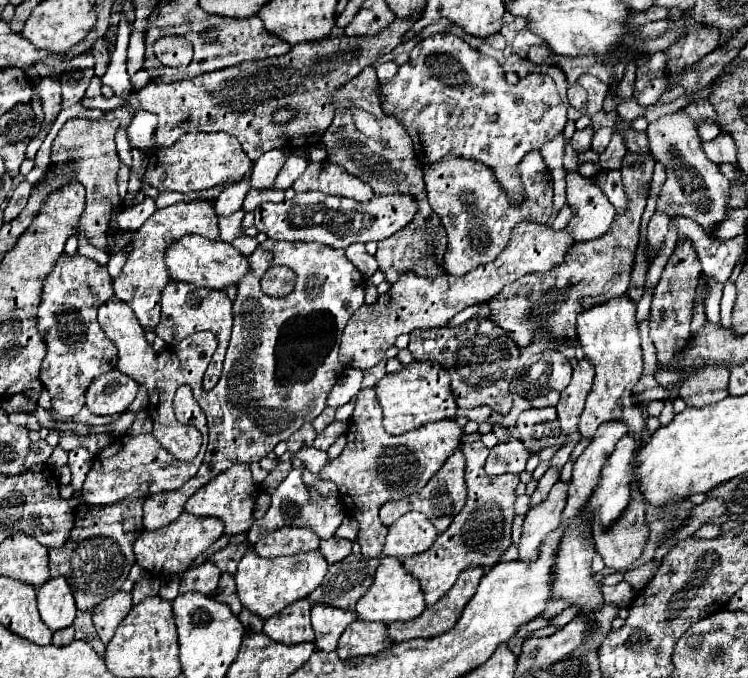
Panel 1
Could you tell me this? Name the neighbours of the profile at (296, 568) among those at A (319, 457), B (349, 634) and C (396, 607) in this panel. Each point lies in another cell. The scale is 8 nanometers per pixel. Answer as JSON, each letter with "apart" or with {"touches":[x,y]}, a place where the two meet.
{"A":"apart","B":"apart","C":"apart"}

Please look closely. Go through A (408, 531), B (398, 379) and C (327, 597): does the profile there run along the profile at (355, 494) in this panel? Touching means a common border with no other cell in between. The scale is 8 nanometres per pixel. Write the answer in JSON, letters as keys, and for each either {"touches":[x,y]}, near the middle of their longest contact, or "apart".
{"A":{"touches":[384,541]},"B":{"touches":[418,427]},"C":{"touches":[370,557]}}

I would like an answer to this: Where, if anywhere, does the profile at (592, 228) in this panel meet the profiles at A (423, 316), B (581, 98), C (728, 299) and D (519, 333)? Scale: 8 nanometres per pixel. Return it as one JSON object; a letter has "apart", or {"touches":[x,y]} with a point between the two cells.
{"A":{"touches":[572,234]},"B":"apart","C":"apart","D":{"touches":[601,234]}}

